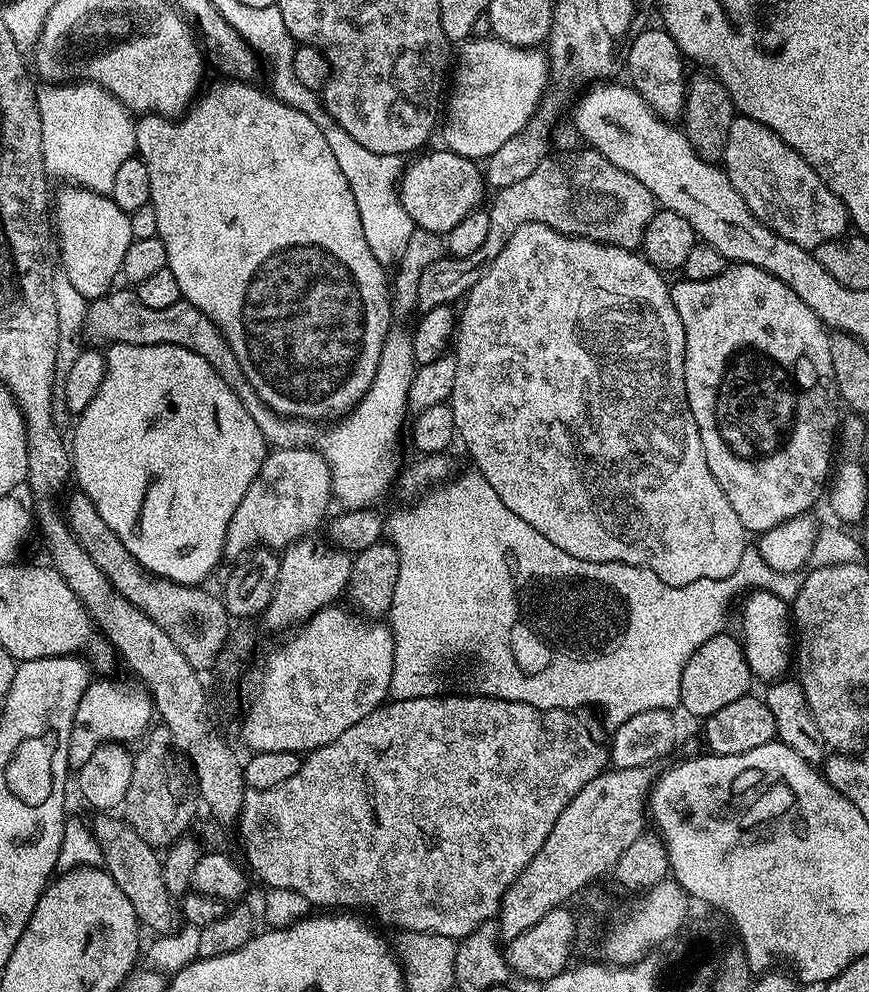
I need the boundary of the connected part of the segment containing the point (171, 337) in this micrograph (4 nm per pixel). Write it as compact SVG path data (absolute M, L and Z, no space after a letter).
M113 290L107 296L89 303L88 313L84 319L84 332L92 340L104 340L110 344L137 344L138 346L154 346L155 344L169 344L182 346L210 362L214 370L238 394L242 406L246 406L246 414L254 418L258 430L262 430L265 444L273 449L294 450L315 445L318 440L317 421L303 420L293 416L280 416L250 386L246 374L242 374L242 366L238 366L238 358L234 358L234 350L230 350L230 342L218 330L218 326L206 314L202 314L193 304L181 302L174 306L166 306L166 310L150 310L150 306L142 306L135 291L119 292Z

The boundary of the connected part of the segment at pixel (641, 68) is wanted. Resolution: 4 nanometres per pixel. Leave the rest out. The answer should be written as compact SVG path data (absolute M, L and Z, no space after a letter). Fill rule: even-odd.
M645 27L640 31L626 49L626 72L631 87L636 89L645 102L653 108L663 120L669 122L683 117L684 93L686 91L686 75L684 76L685 57L680 47L670 38L663 27ZM676 116L676 117L675 117Z

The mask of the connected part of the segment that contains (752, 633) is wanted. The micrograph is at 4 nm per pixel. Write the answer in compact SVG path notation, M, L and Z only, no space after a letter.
M767 590L749 591L743 600L744 609L740 612L741 637L739 636L739 639L742 641L744 657L757 681L775 682L787 673L784 671L790 668L794 660L789 601L778 598L773 592Z

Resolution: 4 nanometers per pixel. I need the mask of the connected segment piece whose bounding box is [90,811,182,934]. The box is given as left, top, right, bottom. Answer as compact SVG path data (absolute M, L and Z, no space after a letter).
M97 811L90 820L92 833L96 835L98 846L102 850L103 867L118 882L122 894L134 906L136 919L152 934L175 932L181 927L182 917L178 911L177 901L166 890L166 882L162 879L162 856L155 848L151 848L140 835L135 832L127 820L107 811Z

